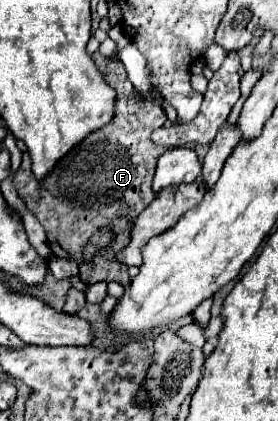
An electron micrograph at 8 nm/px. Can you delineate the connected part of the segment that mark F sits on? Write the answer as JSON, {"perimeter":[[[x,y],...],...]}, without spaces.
{"perimeter":[[[97,51],[93,59],[97,67],[105,73],[109,85],[119,91],[115,119],[103,129],[91,133],[81,145],[67,153],[43,183],[39,183],[31,173],[31,159],[27,153],[23,153],[17,193],[25,201],[27,209],[43,225],[49,249],[57,257],[75,257],[75,261],[79,261],[87,237],[91,237],[91,233],[95,233],[99,225],[115,225],[117,237],[111,243],[111,249],[107,249],[103,257],[95,257],[91,265],[79,261],[79,277],[87,285],[95,285],[99,281],[117,281],[123,287],[129,287],[131,279],[127,273],[127,265],[119,263],[115,257],[129,243],[129,231],[135,219],[155,197],[151,181],[157,159],[167,149],[155,145],[151,141],[151,133],[161,127],[167,117],[165,111],[151,101],[151,97],[143,97],[131,85],[131,81],[127,79],[127,71],[117,57],[103,57]]]}

